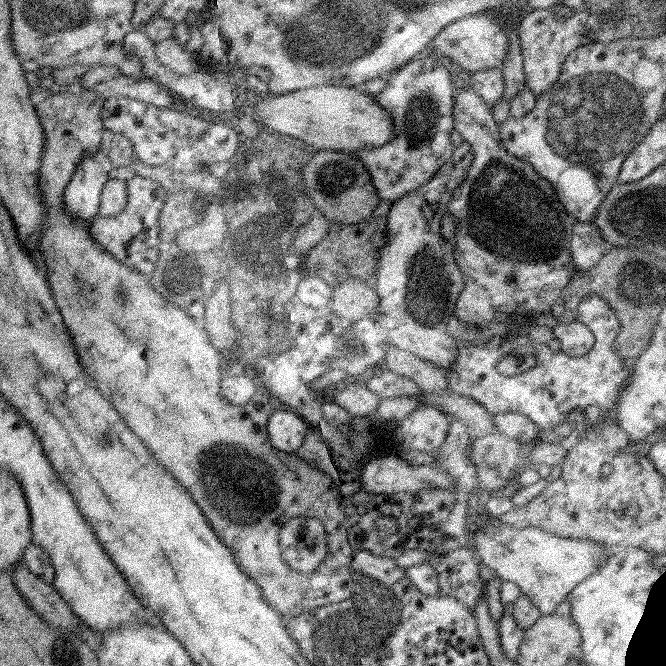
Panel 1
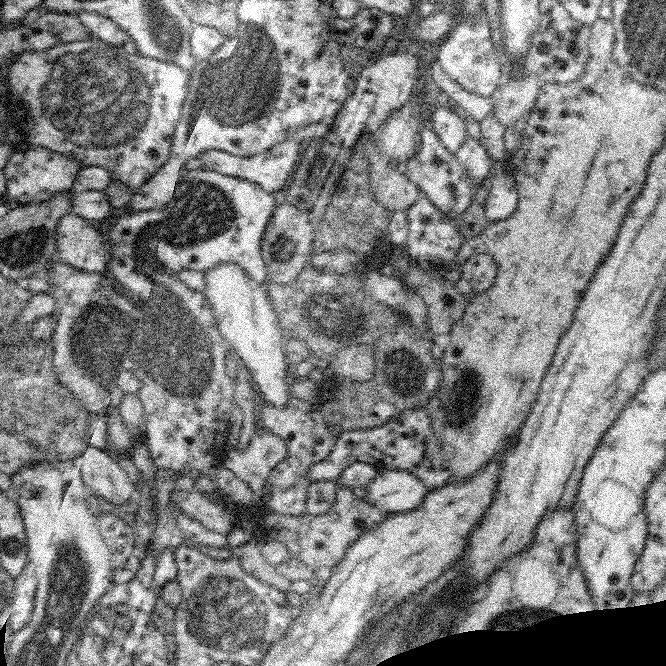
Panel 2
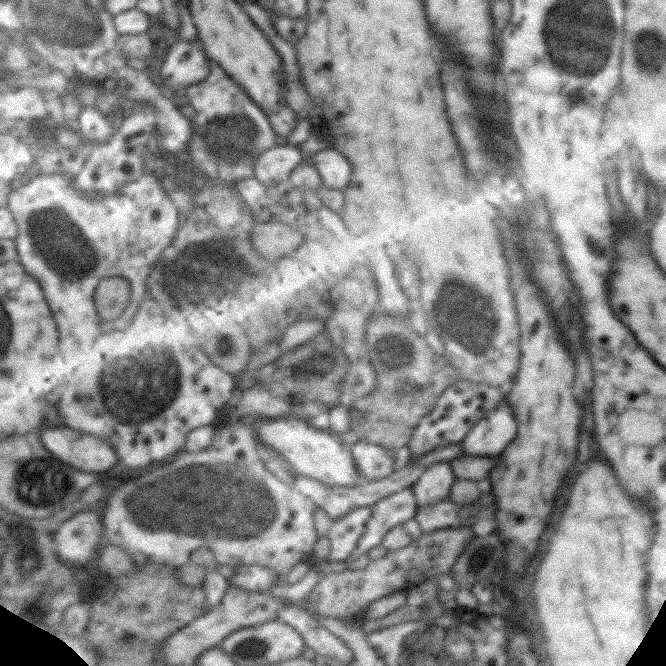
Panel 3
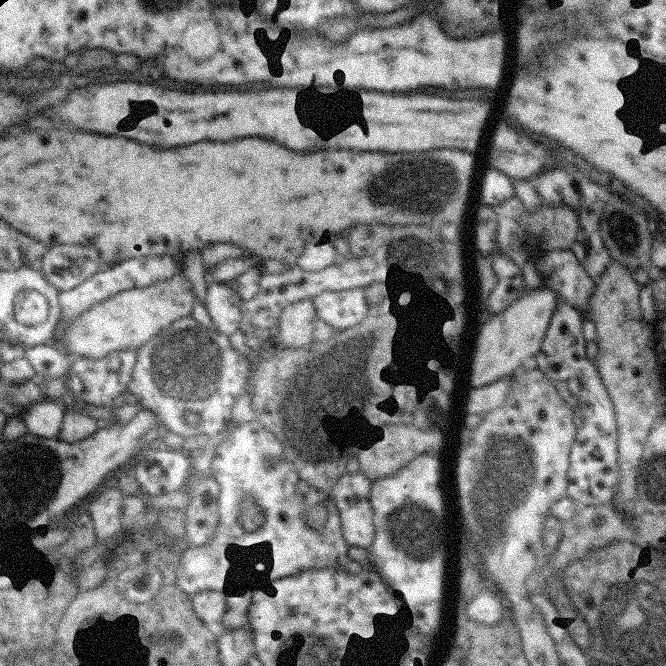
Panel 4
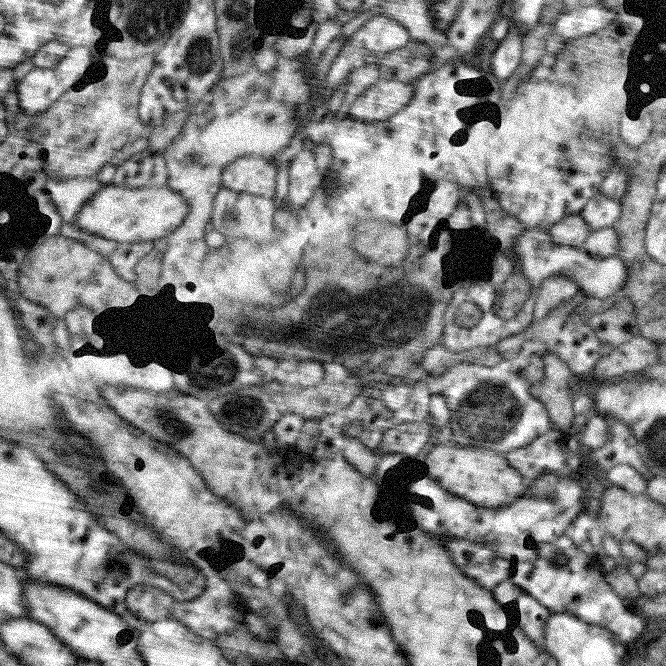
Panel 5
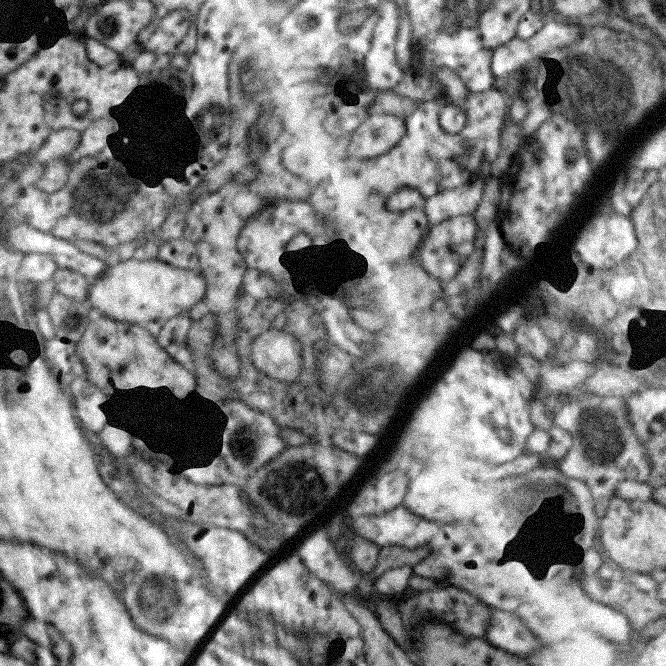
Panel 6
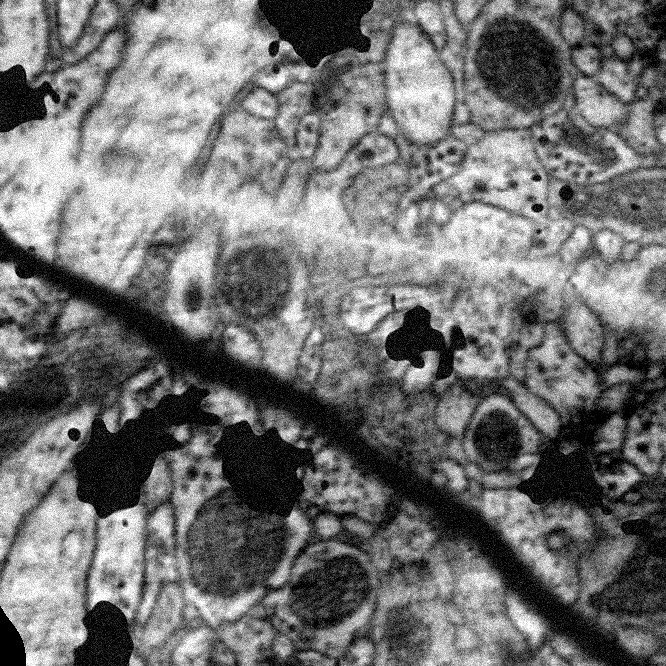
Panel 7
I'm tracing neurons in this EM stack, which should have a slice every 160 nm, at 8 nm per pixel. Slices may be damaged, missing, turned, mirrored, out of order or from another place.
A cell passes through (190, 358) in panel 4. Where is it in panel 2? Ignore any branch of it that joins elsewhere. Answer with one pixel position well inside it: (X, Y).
(468, 55)

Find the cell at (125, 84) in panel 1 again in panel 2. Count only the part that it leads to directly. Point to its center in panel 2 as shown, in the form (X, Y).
(253, 462)

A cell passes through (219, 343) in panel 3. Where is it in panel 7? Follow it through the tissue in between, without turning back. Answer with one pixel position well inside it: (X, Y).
(454, 411)

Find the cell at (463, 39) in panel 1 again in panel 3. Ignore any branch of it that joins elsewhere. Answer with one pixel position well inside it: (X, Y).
(81, 450)

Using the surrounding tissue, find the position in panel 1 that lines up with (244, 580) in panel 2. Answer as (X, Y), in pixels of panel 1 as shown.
(80, 32)

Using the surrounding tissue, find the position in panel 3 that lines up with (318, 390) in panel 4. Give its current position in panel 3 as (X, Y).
(231, 276)

